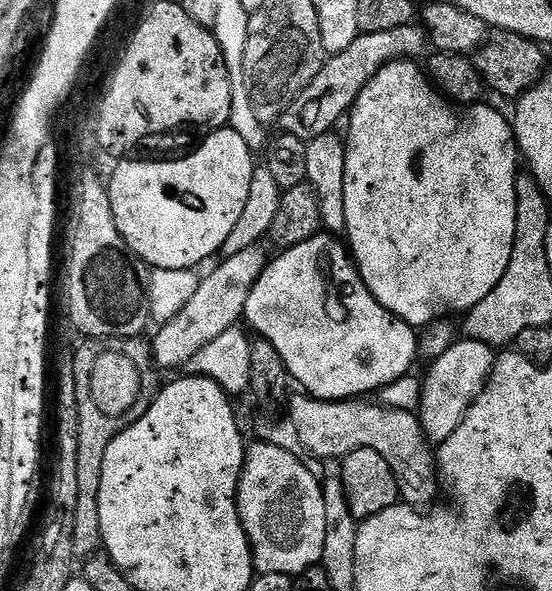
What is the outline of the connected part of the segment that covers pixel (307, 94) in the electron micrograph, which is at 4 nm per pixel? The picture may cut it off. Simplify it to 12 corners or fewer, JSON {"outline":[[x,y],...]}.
{"outline":[[416,23],[358,34],[281,115],[306,142],[334,131],[367,82],[424,57]]}

